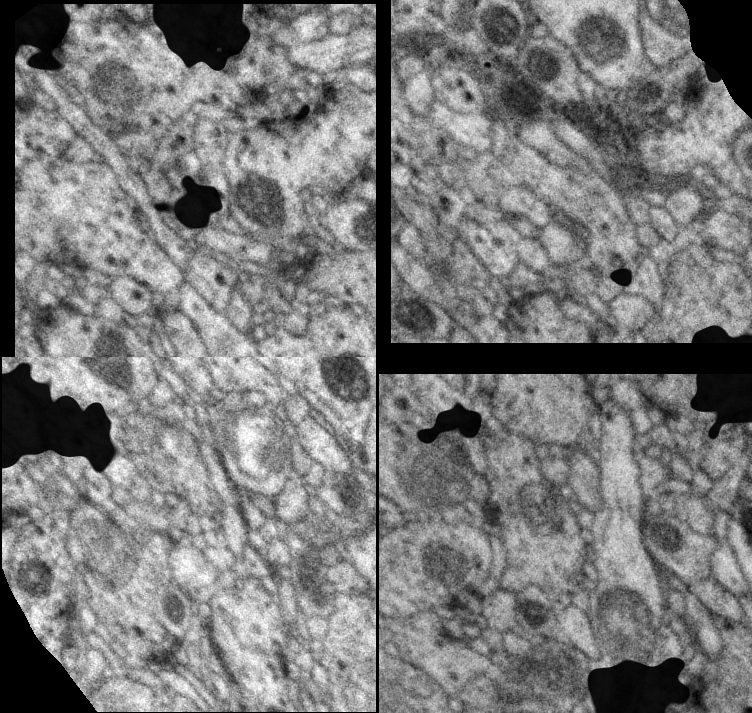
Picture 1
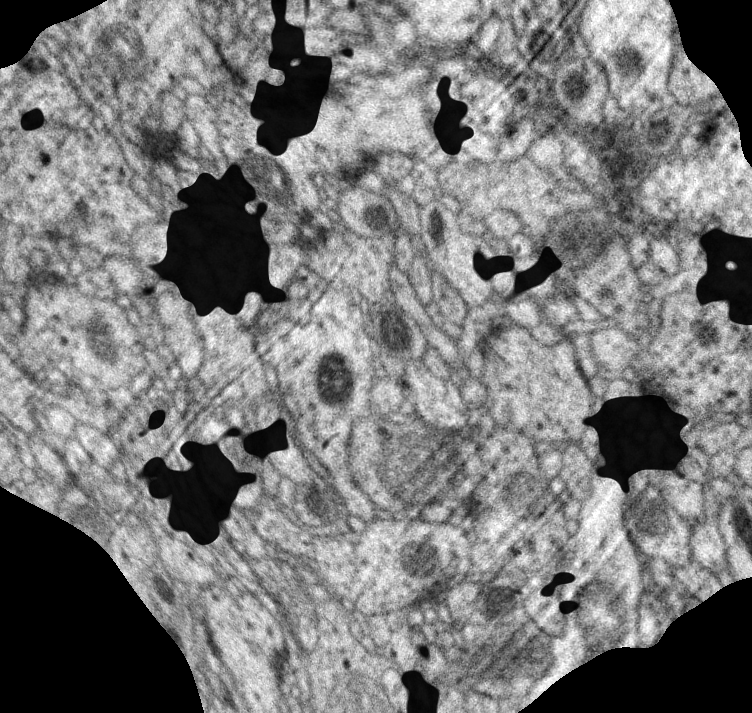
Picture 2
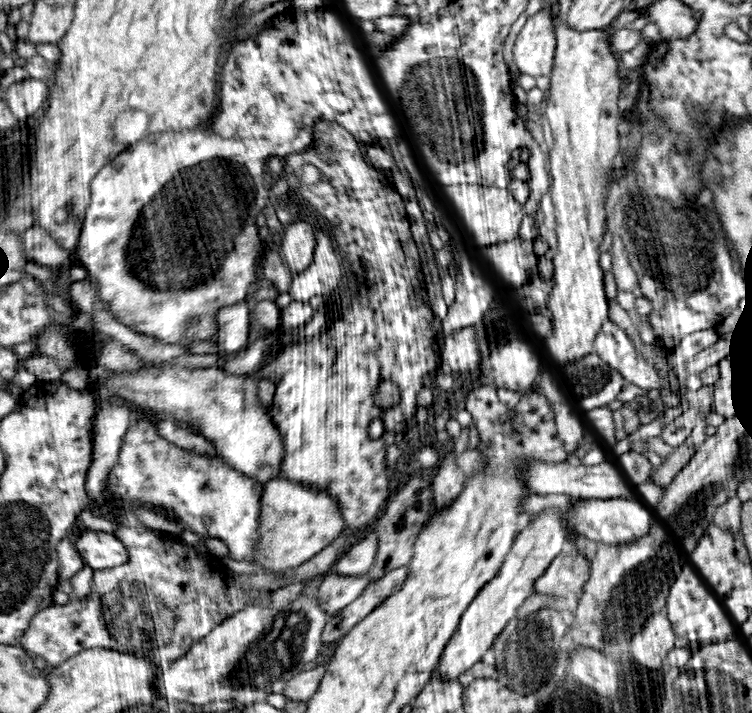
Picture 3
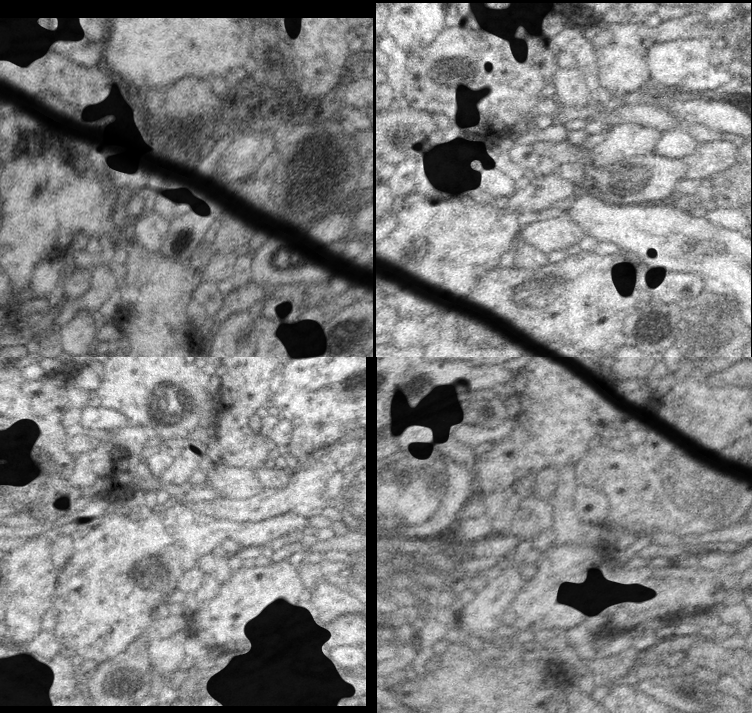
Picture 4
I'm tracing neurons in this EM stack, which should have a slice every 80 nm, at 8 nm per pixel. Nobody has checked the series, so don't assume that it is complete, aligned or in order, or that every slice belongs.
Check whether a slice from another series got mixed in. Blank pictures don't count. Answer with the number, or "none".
3

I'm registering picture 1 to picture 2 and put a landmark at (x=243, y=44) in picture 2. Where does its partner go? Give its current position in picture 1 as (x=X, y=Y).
(x=258, y=61)

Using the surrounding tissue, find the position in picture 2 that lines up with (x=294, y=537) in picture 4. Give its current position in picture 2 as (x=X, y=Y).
(x=170, y=364)

